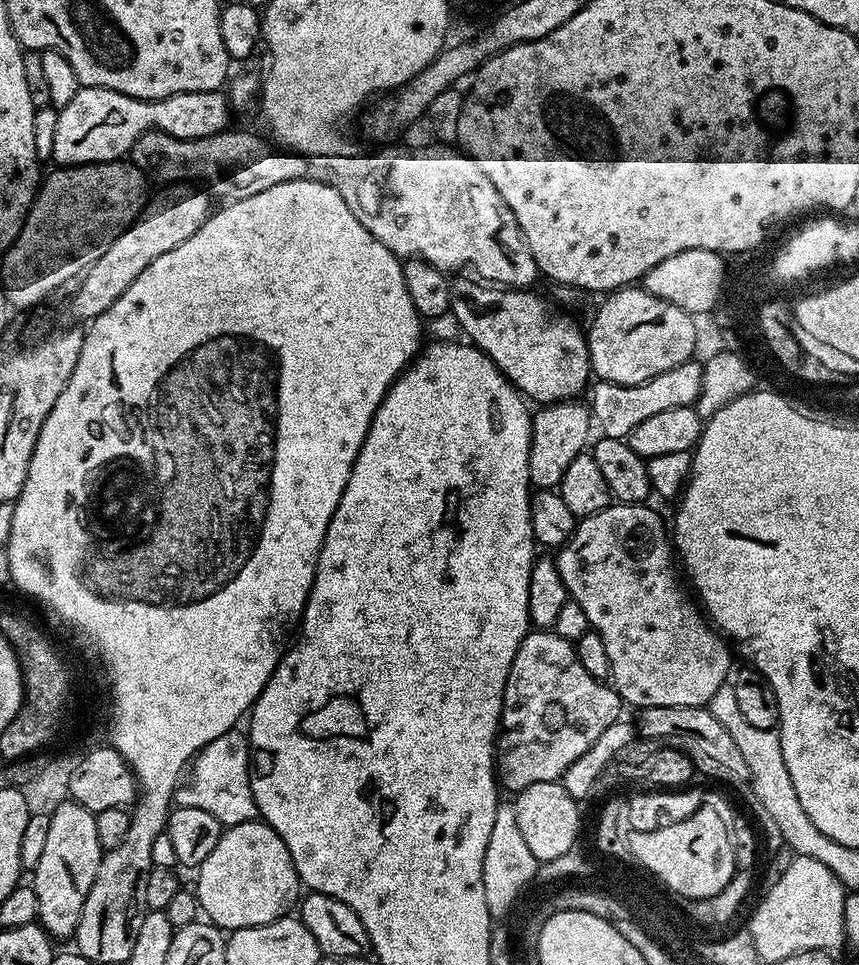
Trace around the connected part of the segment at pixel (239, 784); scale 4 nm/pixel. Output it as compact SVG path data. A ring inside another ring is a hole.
M233 730L222 734L222 738L214 738L214 742L196 753L190 764L190 776L191 772L192 784L185 783L174 797L177 805L198 806L198 810L214 814L225 826L257 819L254 794L248 785L252 780L250 741L243 731Z

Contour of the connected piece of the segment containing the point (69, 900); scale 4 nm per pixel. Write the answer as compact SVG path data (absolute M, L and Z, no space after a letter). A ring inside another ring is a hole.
M63 802L51 811L48 821L50 831L46 847L42 850L42 858L38 858L38 866L31 873L30 883L38 896L36 918L39 925L49 937L59 941L76 935L82 906L86 906L86 894L90 894L90 886L94 886L98 874L102 849L98 842L96 817L81 804Z

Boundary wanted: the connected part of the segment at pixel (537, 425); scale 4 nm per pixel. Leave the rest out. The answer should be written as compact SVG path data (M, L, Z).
M579 399L563 400L557 404L546 404L532 412L532 433L530 434L529 485L533 489L559 489L562 474L578 454L589 447L588 431L593 431L594 421L589 405Z

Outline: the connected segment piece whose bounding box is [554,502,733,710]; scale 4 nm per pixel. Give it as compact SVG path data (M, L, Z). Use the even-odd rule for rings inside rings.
M612 502L598 514L583 517L572 537L555 553L558 574L562 574L570 599L582 606L591 631L602 638L606 658L610 658L610 683L625 705L633 704L636 710L654 706L703 708L729 679L733 653L729 641L714 631L697 601L680 589L669 525L648 507L647 503Z

